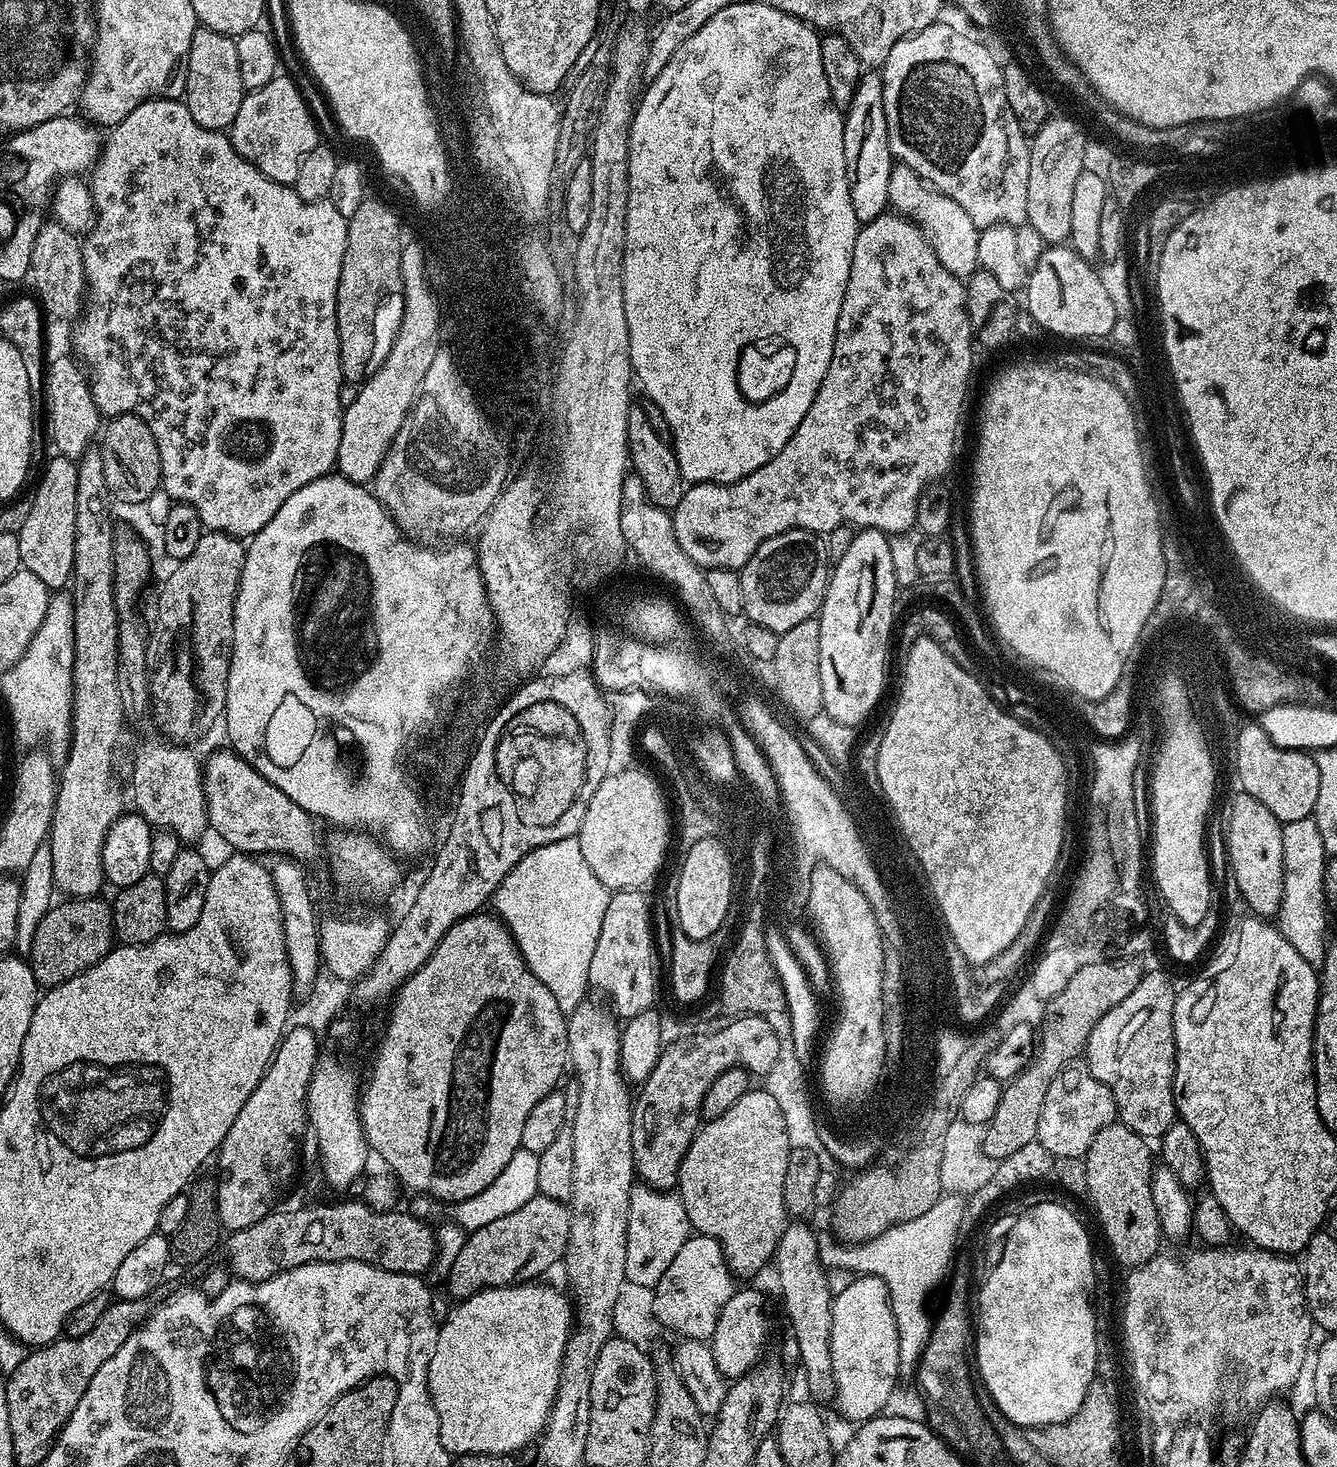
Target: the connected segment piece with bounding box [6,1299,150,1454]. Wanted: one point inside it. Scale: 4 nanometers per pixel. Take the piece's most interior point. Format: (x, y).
(41, 1393)

